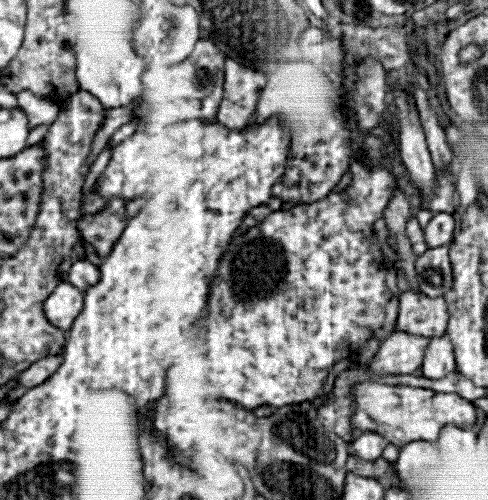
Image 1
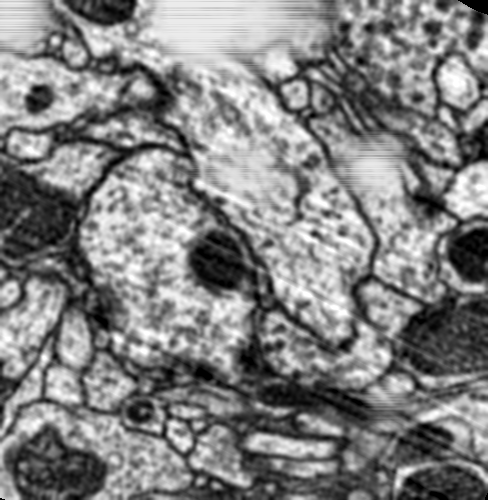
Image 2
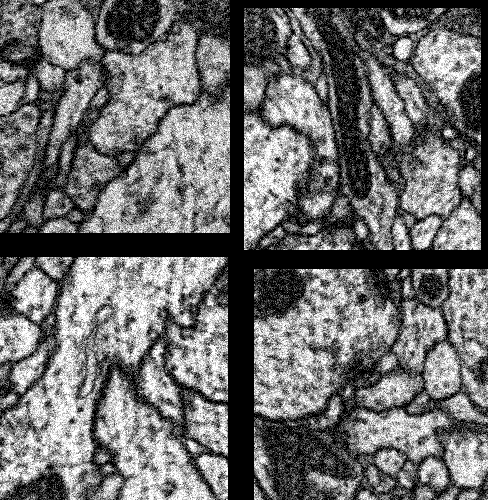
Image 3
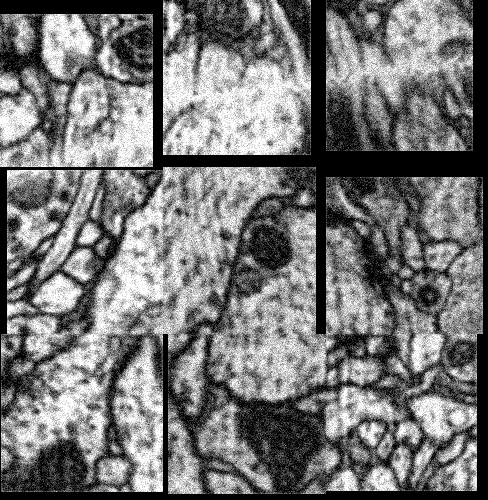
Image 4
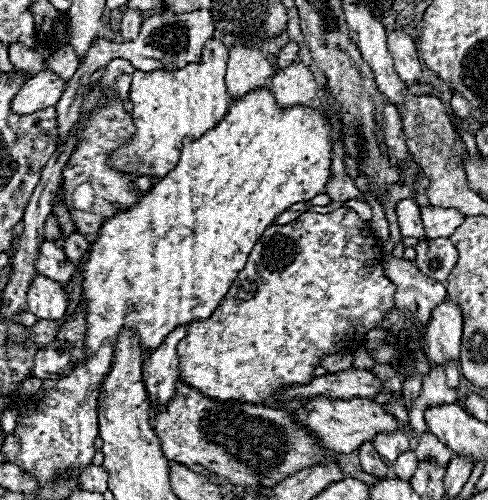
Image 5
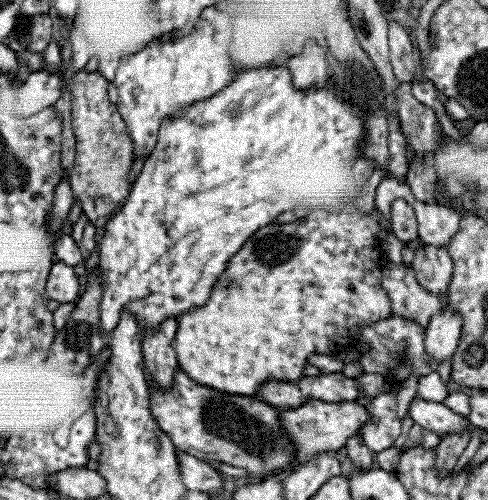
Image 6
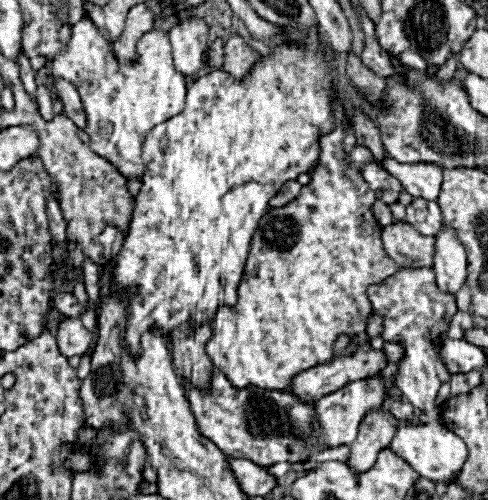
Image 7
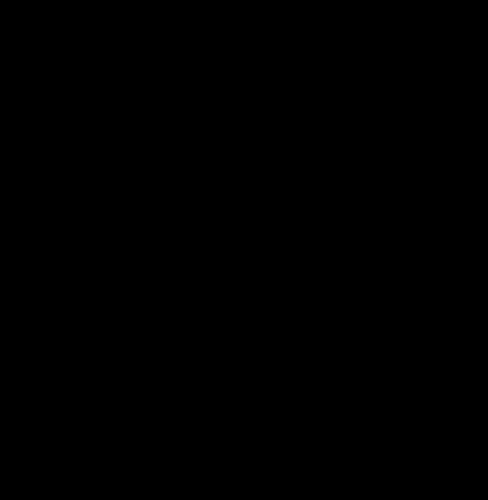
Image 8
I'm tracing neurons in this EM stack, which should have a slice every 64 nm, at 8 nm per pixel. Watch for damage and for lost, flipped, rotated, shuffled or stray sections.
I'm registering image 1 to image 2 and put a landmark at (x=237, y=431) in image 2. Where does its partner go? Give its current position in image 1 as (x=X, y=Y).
(x=412, y=177)

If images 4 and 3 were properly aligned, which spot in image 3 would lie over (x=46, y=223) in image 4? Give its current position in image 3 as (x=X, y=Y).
(x=11, y=191)

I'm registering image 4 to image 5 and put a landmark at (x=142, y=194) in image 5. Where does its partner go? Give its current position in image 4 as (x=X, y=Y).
(x=155, y=185)

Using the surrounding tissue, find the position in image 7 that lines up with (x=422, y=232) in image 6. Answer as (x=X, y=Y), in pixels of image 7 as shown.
(x=409, y=190)

